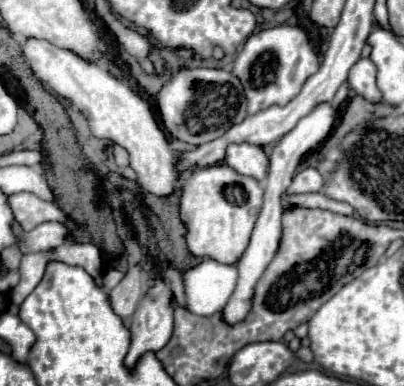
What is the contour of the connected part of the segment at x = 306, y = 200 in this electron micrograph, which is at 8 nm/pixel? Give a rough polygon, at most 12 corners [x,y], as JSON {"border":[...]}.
{"border":[[320,191],[292,199],[296,207],[320,207],[340,213],[340,201]]}

